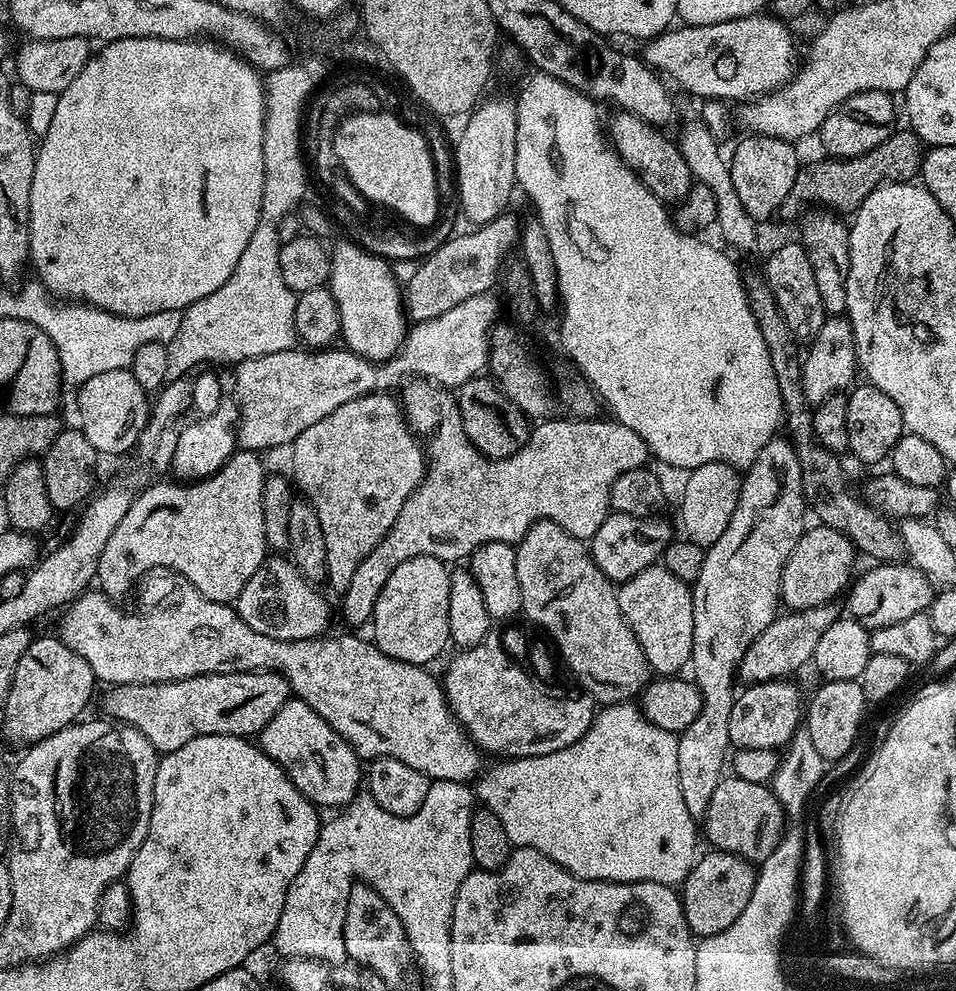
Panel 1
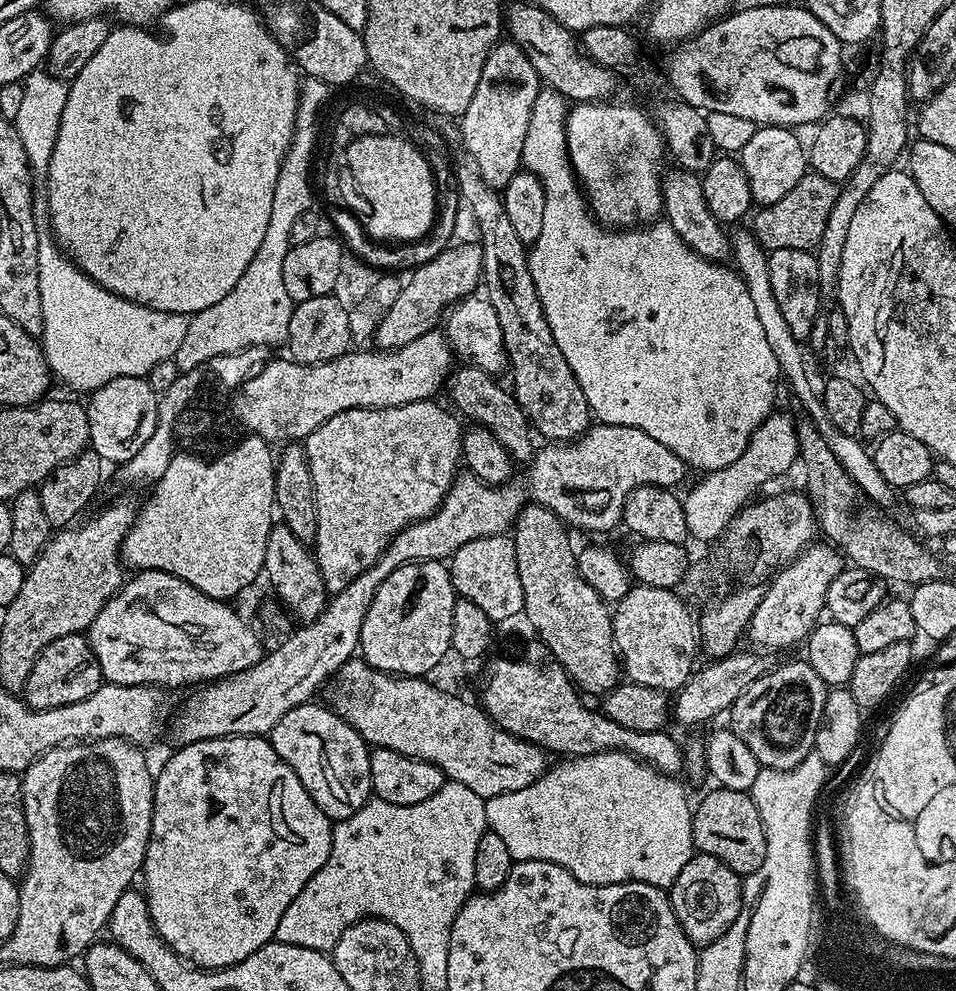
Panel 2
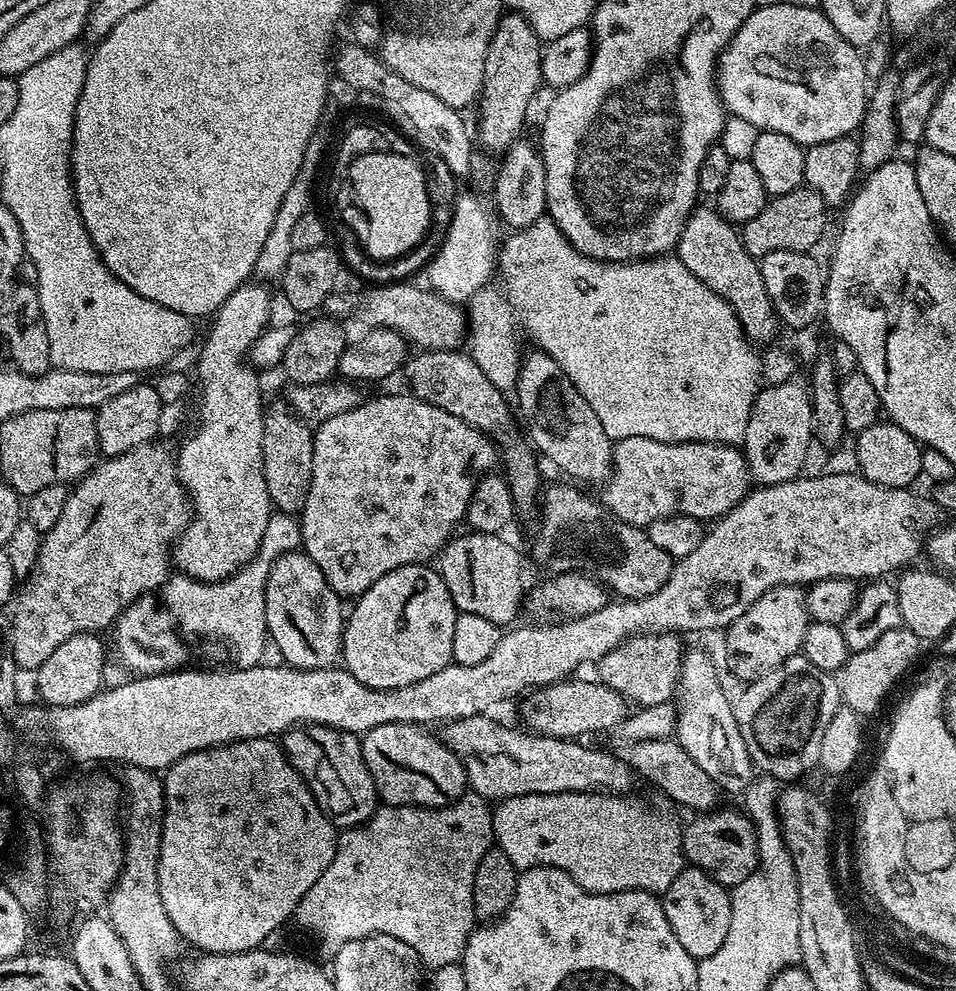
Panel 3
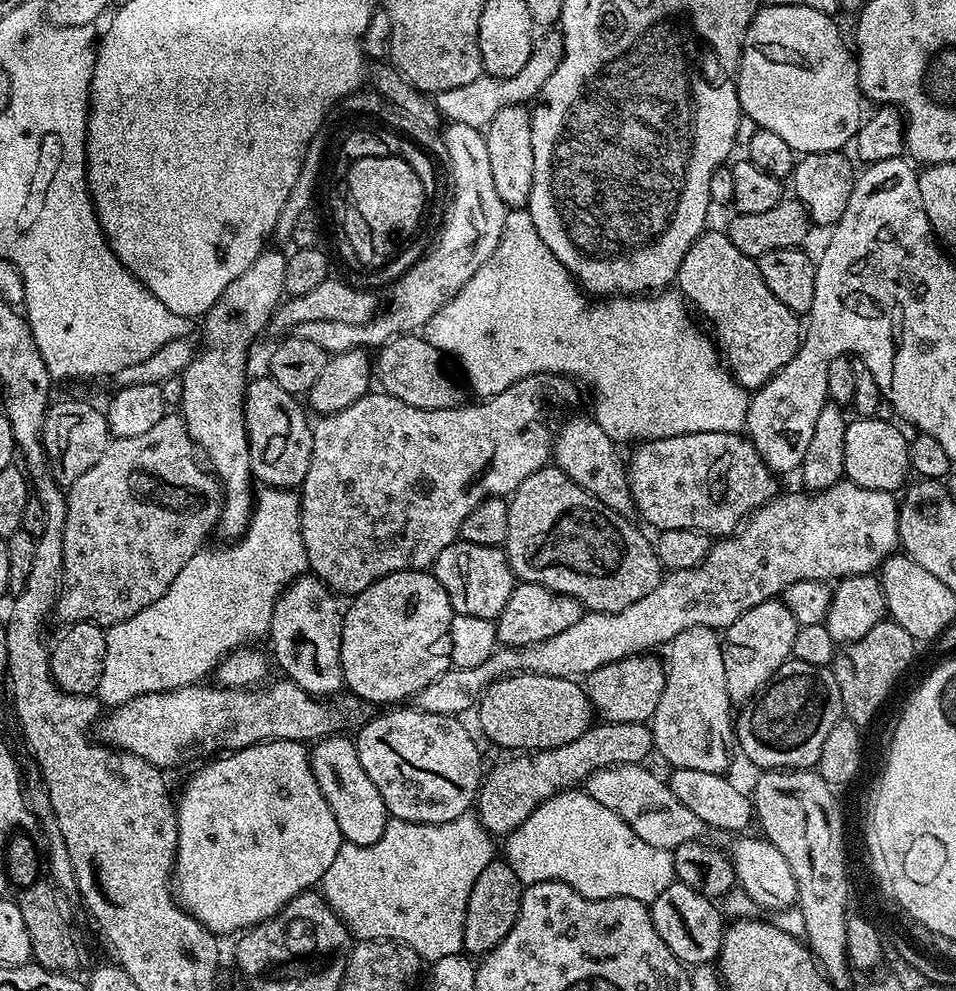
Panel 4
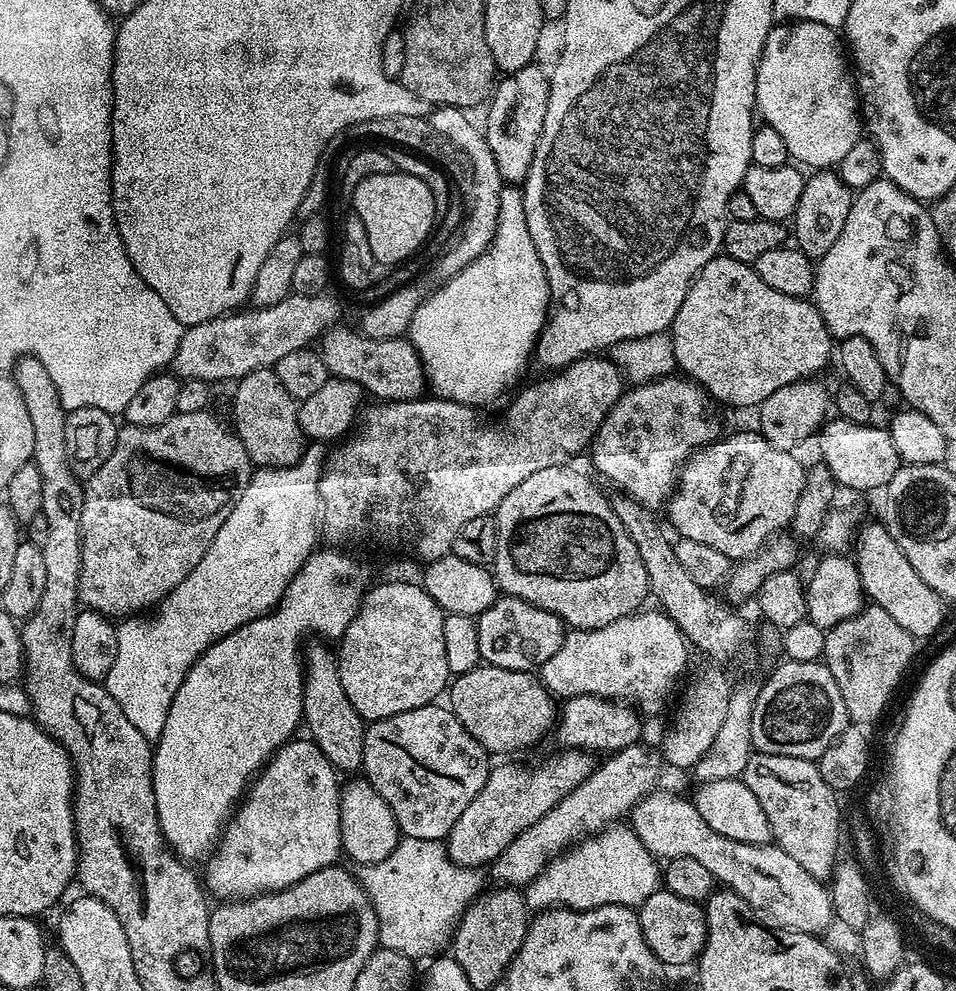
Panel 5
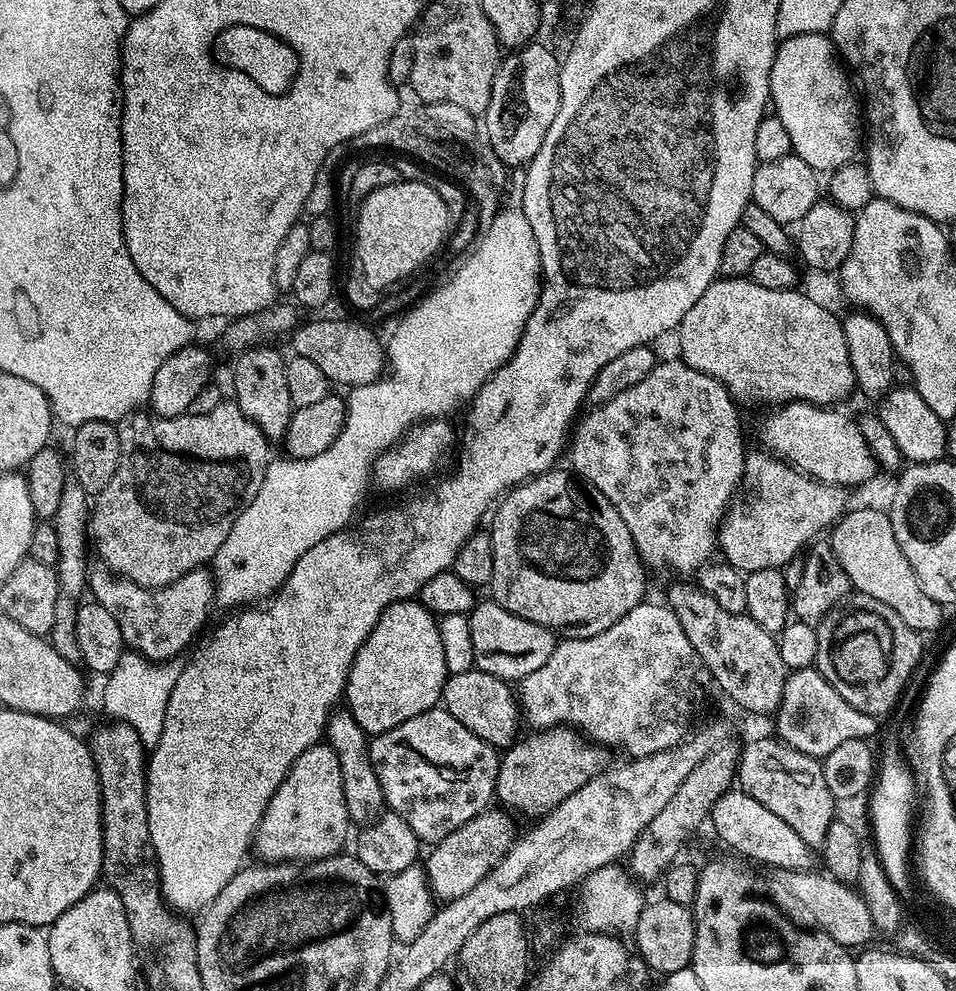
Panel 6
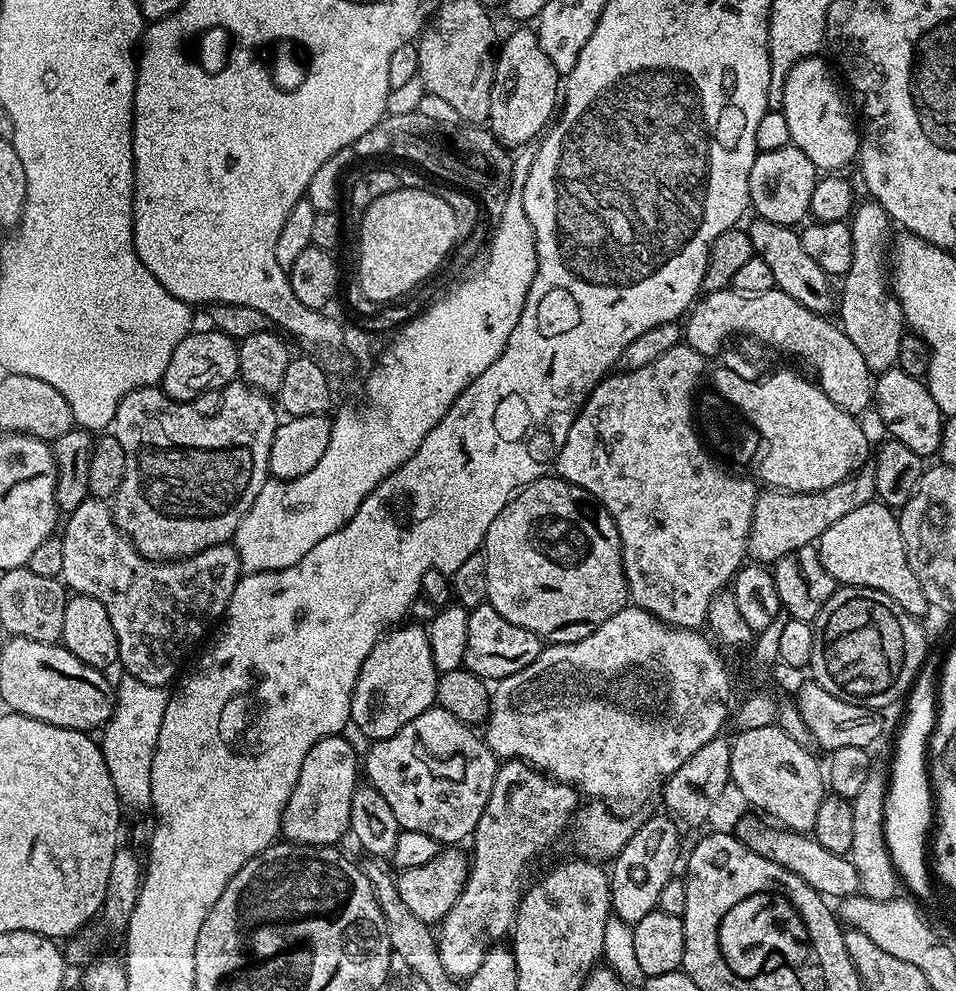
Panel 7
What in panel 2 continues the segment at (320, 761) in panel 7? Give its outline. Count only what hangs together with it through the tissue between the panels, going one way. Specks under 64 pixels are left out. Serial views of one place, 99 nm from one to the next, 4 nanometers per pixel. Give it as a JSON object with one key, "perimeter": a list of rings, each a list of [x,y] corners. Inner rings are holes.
{"perimeter":[[[223,736],[213,740],[203,740],[186,744],[175,749],[177,752],[155,773],[152,789],[152,829],[148,839],[148,849],[144,855],[142,869],[142,891],[148,897],[150,918],[158,930],[158,934],[179,956],[197,964],[200,968],[225,968],[242,962],[242,958],[250,958],[254,950],[271,944],[278,922],[282,922],[282,914],[286,914],[286,906],[302,894],[302,886],[322,870],[326,858],[330,858],[332,845],[333,821],[310,798],[306,786],[298,782],[298,774],[278,758],[271,739],[263,736]]]}

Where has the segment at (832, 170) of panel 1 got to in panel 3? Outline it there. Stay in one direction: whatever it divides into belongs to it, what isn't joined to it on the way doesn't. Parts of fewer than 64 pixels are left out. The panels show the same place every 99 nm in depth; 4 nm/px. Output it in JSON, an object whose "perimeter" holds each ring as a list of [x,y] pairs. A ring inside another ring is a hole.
{"perimeter":[[[801,186],[790,190],[790,194],[771,197],[766,207],[739,229],[740,240],[748,253],[757,258],[774,250],[811,253],[812,247],[824,236],[824,227],[828,224],[827,211],[829,212],[829,209],[822,194],[818,194],[813,188]]]}

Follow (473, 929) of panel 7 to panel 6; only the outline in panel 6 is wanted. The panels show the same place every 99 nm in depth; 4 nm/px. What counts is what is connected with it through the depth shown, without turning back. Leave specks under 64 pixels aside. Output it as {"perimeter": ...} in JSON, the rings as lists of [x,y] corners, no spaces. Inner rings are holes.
{"perimeter":[[[571,726],[541,728],[528,735],[532,736],[517,739],[503,749],[496,779],[495,799],[517,817],[547,815],[564,798],[609,767],[609,749],[593,746]]]}

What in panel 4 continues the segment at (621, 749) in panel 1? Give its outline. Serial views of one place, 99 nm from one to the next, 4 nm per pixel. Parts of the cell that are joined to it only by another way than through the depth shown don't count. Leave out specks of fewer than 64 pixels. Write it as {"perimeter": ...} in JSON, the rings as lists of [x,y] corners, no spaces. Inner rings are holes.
{"perimeter":[[[583,790],[560,792],[542,802],[542,806],[538,806],[534,814],[530,814],[530,818],[522,822],[522,826],[508,833],[503,844],[503,859],[507,860],[514,874],[518,874],[521,884],[525,886],[547,880],[561,880],[588,900],[629,896],[645,902],[656,900],[662,887],[660,867],[663,864],[665,867],[666,864],[665,849],[642,842],[642,838],[638,838],[638,834],[630,830],[621,816],[614,814],[614,810],[606,810],[602,802],[594,802],[594,798],[590,798]]]}

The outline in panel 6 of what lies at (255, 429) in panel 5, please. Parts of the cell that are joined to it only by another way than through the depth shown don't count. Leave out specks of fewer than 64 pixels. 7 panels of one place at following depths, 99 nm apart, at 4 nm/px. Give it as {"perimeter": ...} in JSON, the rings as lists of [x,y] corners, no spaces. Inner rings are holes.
{"perimeter":[[[253,346],[237,355],[240,357],[232,368],[232,388],[236,391],[234,403],[240,407],[242,414],[255,422],[268,441],[280,442],[284,439],[294,409],[290,402],[290,389],[286,386],[285,357],[280,357],[279,350],[272,347],[276,346]]]}

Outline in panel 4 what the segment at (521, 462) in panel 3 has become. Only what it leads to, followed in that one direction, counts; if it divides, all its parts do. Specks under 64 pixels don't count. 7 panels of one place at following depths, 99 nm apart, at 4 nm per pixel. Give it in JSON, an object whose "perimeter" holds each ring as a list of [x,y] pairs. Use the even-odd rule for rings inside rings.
{"perimeter":[[[423,335],[397,336],[375,353],[374,376],[383,391],[398,398],[398,402],[406,402],[406,406],[418,406],[426,410],[458,408],[466,400],[465,385],[457,373],[456,377],[448,369],[447,363],[449,361],[445,353],[428,343]]]}

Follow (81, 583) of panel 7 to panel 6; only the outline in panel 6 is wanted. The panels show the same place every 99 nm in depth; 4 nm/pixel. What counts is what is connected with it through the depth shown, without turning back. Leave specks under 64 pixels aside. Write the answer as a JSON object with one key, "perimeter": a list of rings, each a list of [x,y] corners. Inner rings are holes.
{"perimeter":[[[97,566],[89,571],[86,588],[90,596],[92,592],[91,599],[95,603],[106,606],[106,610],[114,614],[114,622],[118,622],[118,630],[122,630],[125,645],[139,656],[145,656],[147,660],[153,662],[168,662],[176,658],[176,655],[203,630],[204,623],[208,620],[208,611],[214,608],[216,595],[213,573],[204,566],[190,570],[190,574],[182,574],[182,578],[161,588],[143,588],[133,580],[117,576],[116,573],[108,571],[103,566]]]}

